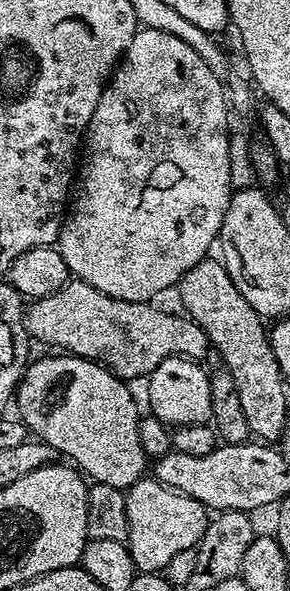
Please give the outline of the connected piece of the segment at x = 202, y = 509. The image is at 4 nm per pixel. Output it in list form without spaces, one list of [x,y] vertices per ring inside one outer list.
[[[146,475],[129,486],[125,493],[127,507],[127,544],[138,573],[161,573],[179,551],[196,549],[211,517],[203,503],[154,481]]]

